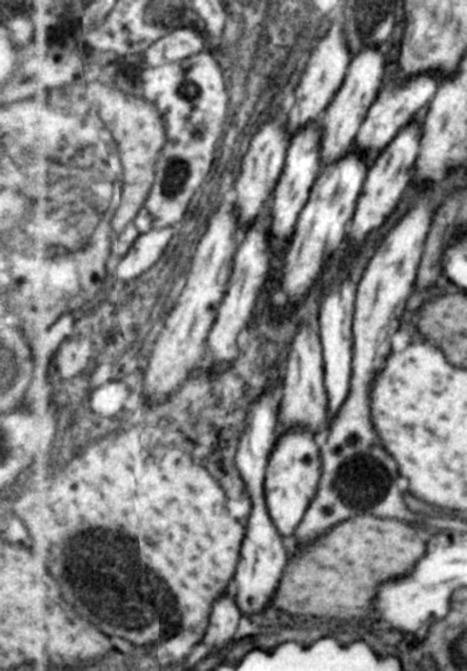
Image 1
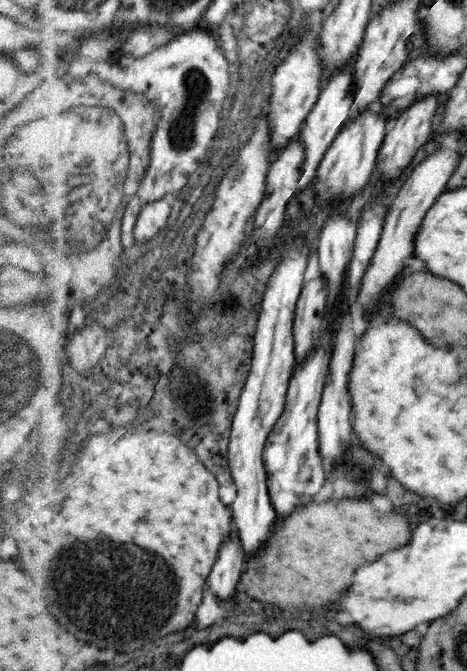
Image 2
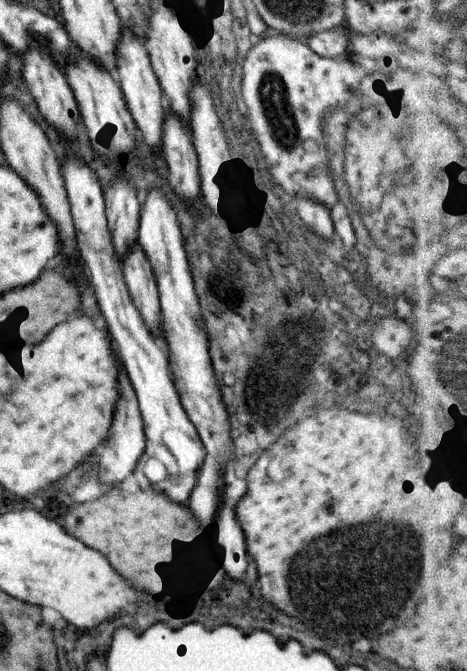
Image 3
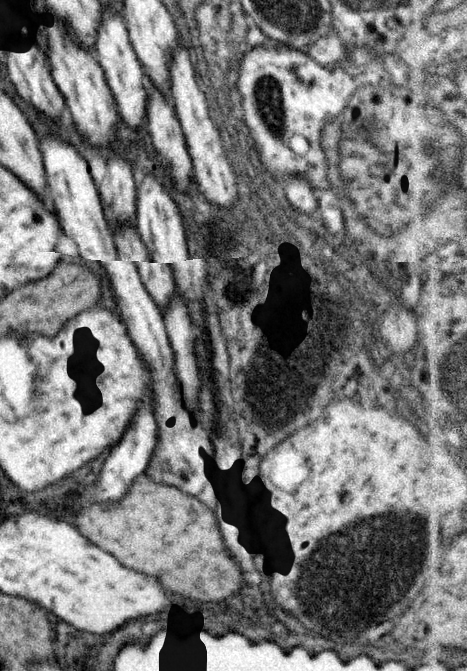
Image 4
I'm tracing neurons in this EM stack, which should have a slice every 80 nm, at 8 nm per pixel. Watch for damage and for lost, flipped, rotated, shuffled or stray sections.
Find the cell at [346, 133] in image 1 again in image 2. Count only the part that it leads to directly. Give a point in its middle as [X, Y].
[390, 38]

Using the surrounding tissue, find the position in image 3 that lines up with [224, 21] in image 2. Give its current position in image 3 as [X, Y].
[245, 22]

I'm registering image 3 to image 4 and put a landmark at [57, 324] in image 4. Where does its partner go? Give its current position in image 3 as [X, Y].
[48, 330]

